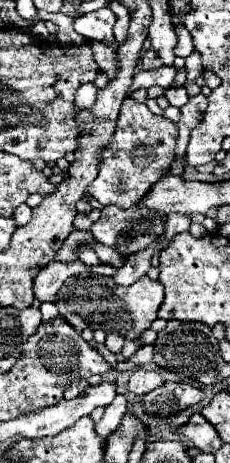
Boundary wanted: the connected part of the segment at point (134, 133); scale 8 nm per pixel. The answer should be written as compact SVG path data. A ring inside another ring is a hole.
M125 98L117 118L115 138L103 152L99 174L89 184L87 192L103 206L113 204L119 208L131 208L147 194L147 190L161 176L169 172L177 156L175 148L177 148L177 126L171 120L149 112L145 104Z

